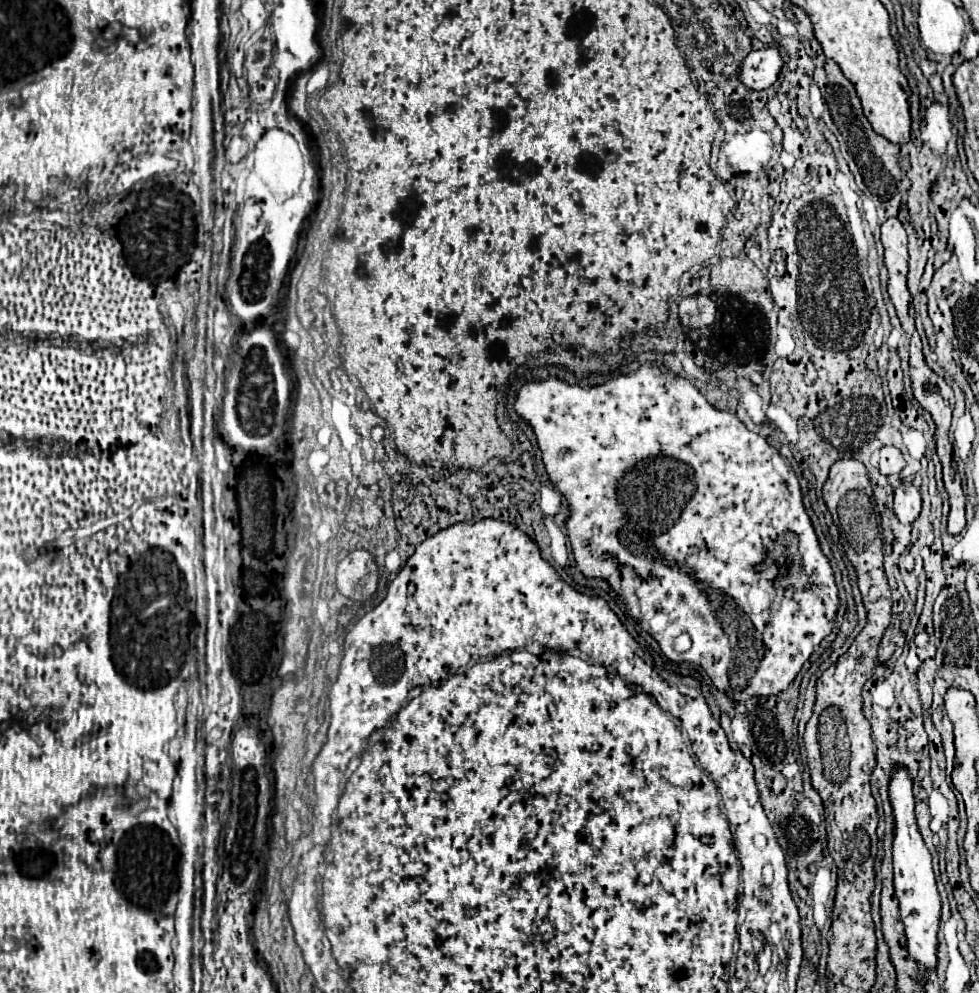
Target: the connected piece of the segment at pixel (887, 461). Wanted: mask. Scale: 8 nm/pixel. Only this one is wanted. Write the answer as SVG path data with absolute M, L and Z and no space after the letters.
M883 446L881 448L881 460L879 460L879 472L889 476L889 474L899 474L905 468L905 460L899 448L895 446Z

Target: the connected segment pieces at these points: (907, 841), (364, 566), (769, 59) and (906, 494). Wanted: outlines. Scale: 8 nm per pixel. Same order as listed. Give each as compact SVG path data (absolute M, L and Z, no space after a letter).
M895 770L889 796L895 812L895 840L893 840L893 868L895 868L895 896L899 900L899 912L901 920L905 924L905 936L907 936L907 950L909 956L921 964L925 970L937 968L937 930L941 920L941 898L937 892L937 882L933 874L931 854L917 830L915 822L915 802L911 792L911 776L905 770Z
M367 550L349 552L337 566L337 590L355 602L363 602L377 590L379 568Z
M777 48L753 50L743 60L741 82L749 90L765 90L777 80L781 66L783 66L783 58Z
M903 482L895 490L895 502L893 502L893 512L903 524L911 524L917 520L921 510L921 494L913 484Z

